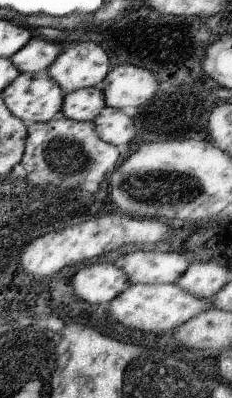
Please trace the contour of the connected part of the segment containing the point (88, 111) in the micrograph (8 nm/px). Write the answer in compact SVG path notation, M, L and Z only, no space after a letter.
M100 87L78 89L64 97L60 107L60 117L78 121L78 123L92 123L104 111L104 95Z

